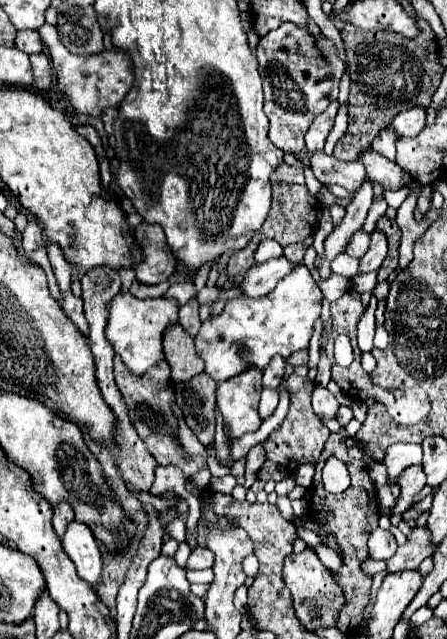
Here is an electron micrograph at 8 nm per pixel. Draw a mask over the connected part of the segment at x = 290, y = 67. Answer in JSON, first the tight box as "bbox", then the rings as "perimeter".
{"bbox":[257,24,345,154],"perimeter":[[[281,24],[263,36],[257,46],[257,60],[265,90],[265,114],[271,124],[269,138],[283,152],[299,154],[305,150],[305,134],[313,118],[337,98],[345,66],[331,40],[319,40],[293,24]]]}

